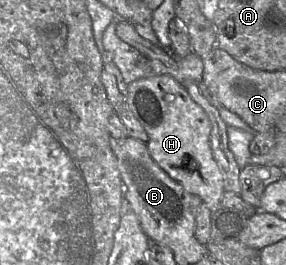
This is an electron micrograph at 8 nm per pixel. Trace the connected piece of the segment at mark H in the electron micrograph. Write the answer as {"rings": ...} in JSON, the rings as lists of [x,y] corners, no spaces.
{"rings":[[[170,75],[137,79],[127,85],[127,107],[145,129],[147,148],[156,164],[187,192],[200,197],[211,212],[216,211],[225,190],[211,150],[211,123],[184,85]]]}

